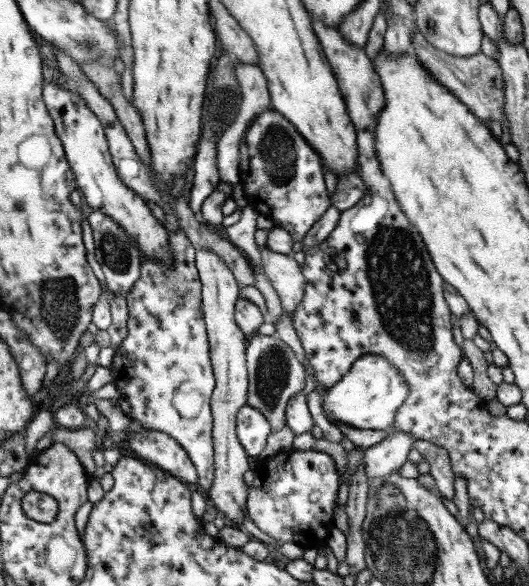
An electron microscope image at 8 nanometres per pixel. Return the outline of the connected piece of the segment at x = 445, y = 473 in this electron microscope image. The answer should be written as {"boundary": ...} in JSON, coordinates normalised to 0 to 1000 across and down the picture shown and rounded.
{"boundary":[[[786,749],[783,765],[800,776],[802,785],[813,790],[815,804],[811,807],[824,817],[828,840],[841,845],[843,850],[858,853],[858,846],[862,846],[860,805],[847,768],[809,751],[794,749]]]}

